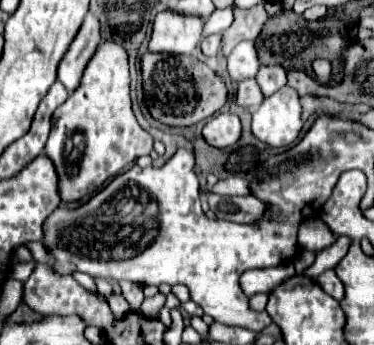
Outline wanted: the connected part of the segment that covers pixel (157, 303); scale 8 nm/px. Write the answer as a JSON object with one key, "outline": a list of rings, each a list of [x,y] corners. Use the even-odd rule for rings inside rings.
{"outline":[[[158,292],[151,298],[145,298],[140,306],[139,312],[146,316],[158,316],[159,311],[163,308],[166,301],[166,296]]]}

